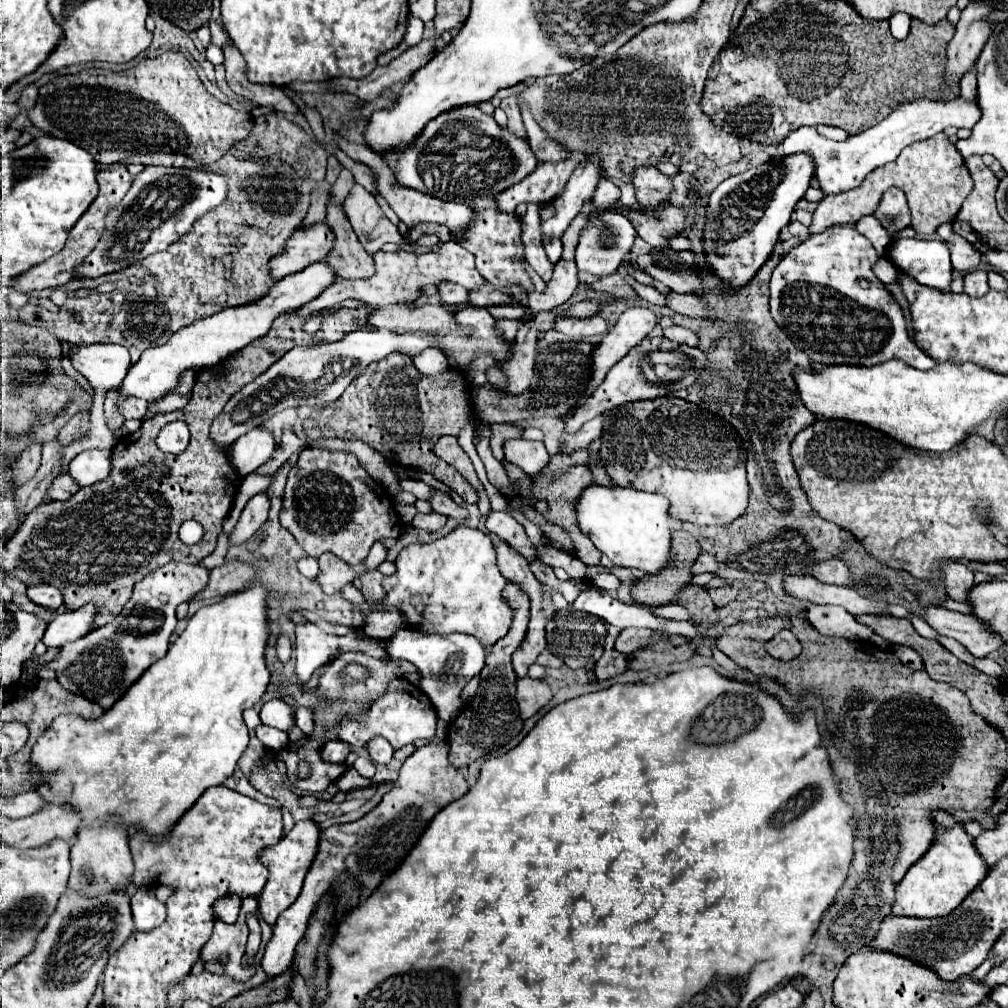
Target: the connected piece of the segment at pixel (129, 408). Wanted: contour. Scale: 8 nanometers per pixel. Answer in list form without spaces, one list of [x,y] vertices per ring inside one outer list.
[[[119,397],[117,407],[125,419],[137,419],[137,421],[141,421],[147,411],[147,403],[137,397]]]

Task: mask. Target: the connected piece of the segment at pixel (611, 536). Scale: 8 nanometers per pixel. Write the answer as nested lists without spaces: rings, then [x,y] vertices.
[[[589,485],[577,499],[579,529],[591,543],[619,567],[635,567],[649,575],[663,569],[669,559],[673,519],[667,513],[669,501],[661,495],[637,491],[631,487]]]

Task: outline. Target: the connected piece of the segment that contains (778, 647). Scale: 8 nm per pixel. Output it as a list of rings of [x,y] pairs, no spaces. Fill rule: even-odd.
[[[791,631],[777,633],[771,641],[765,643],[765,649],[771,657],[775,657],[779,661],[791,661],[801,653],[801,645]]]

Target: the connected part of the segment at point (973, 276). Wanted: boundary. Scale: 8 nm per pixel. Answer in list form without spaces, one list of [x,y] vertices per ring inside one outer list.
[[[975,269],[975,271],[969,271],[965,275],[965,293],[969,297],[981,297],[989,291],[989,285],[987,285],[987,271],[983,269]]]

